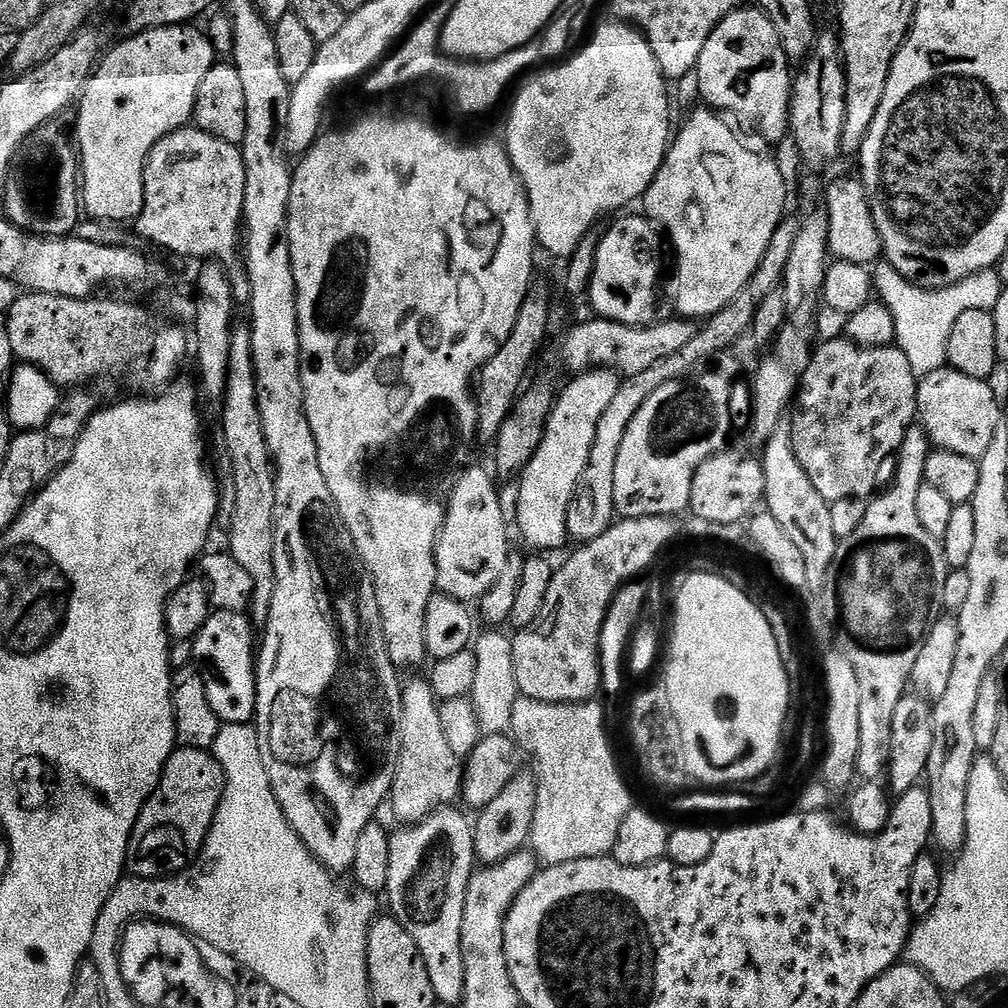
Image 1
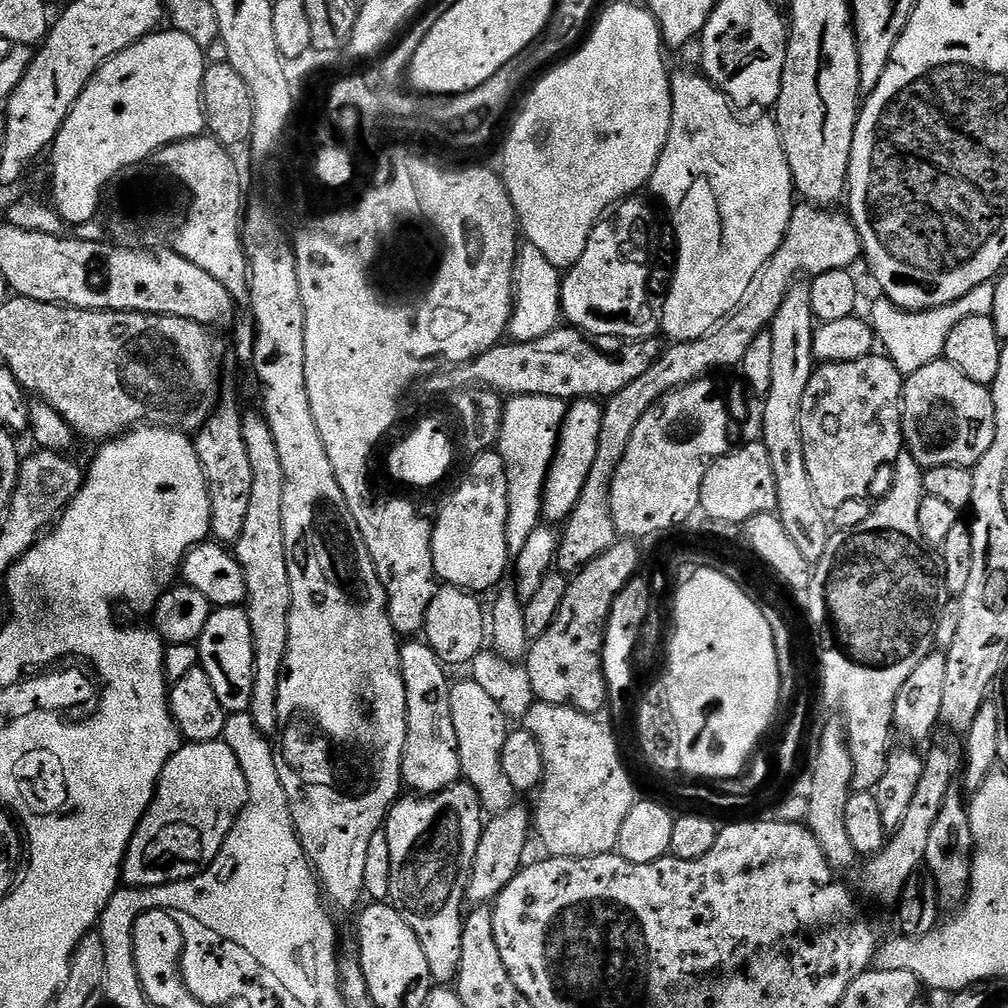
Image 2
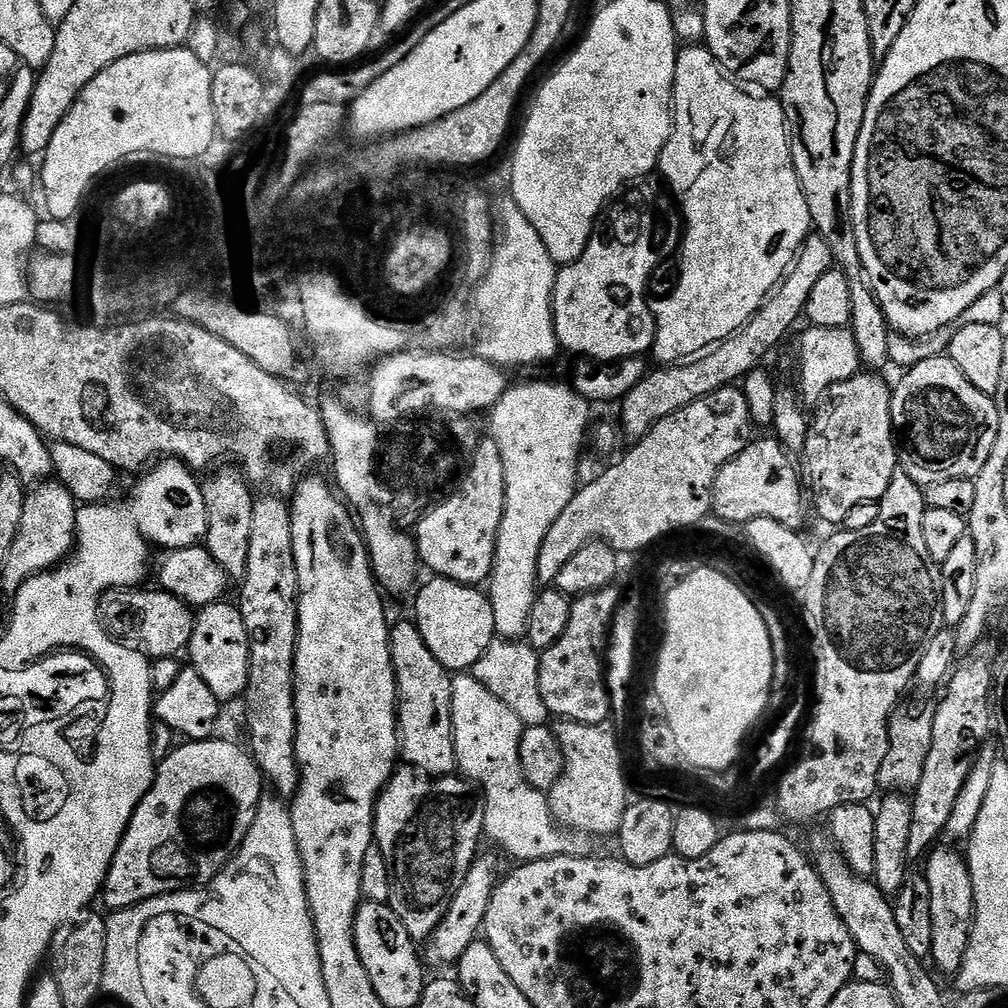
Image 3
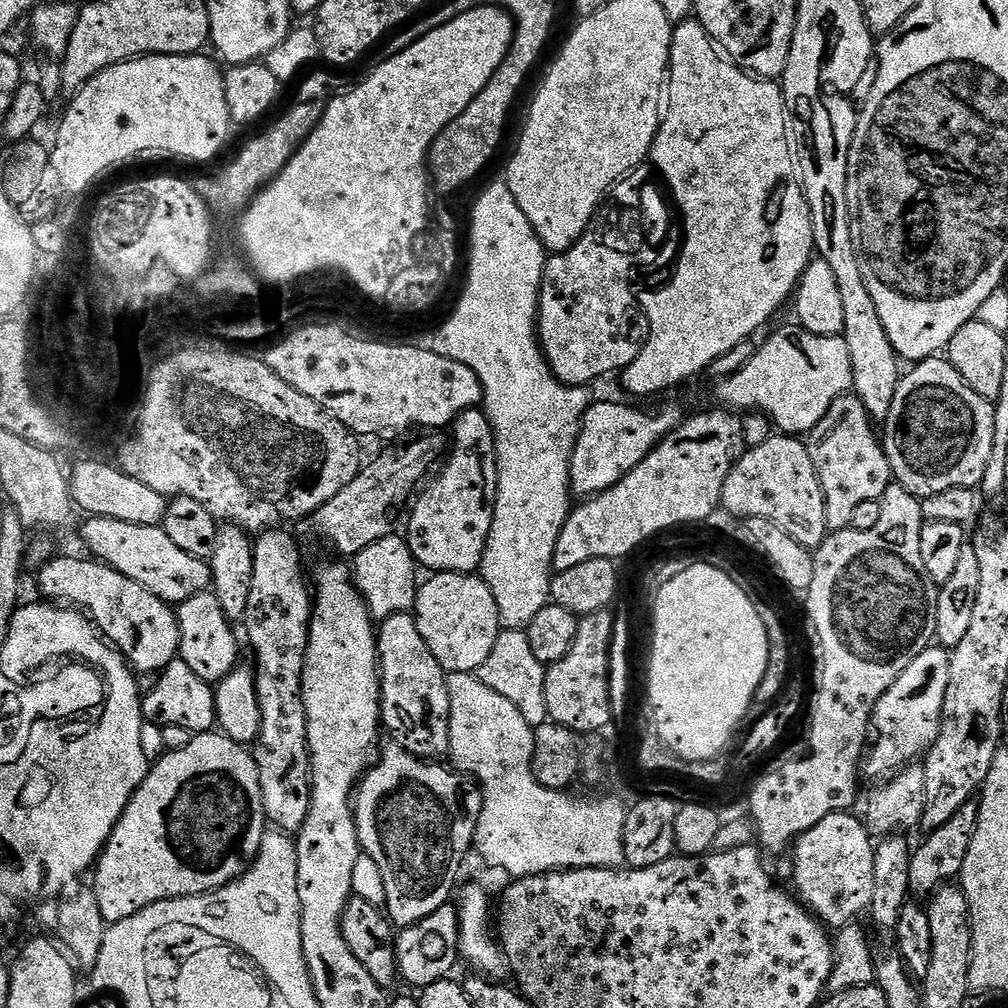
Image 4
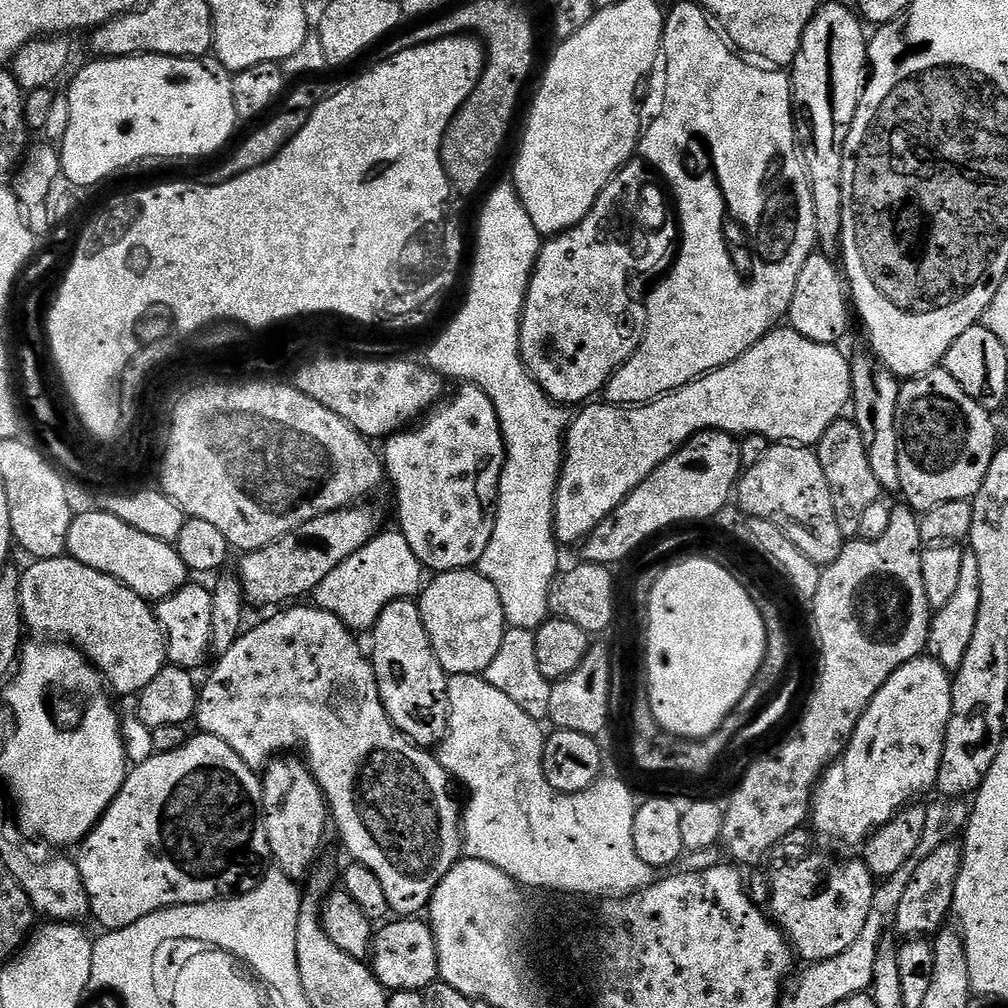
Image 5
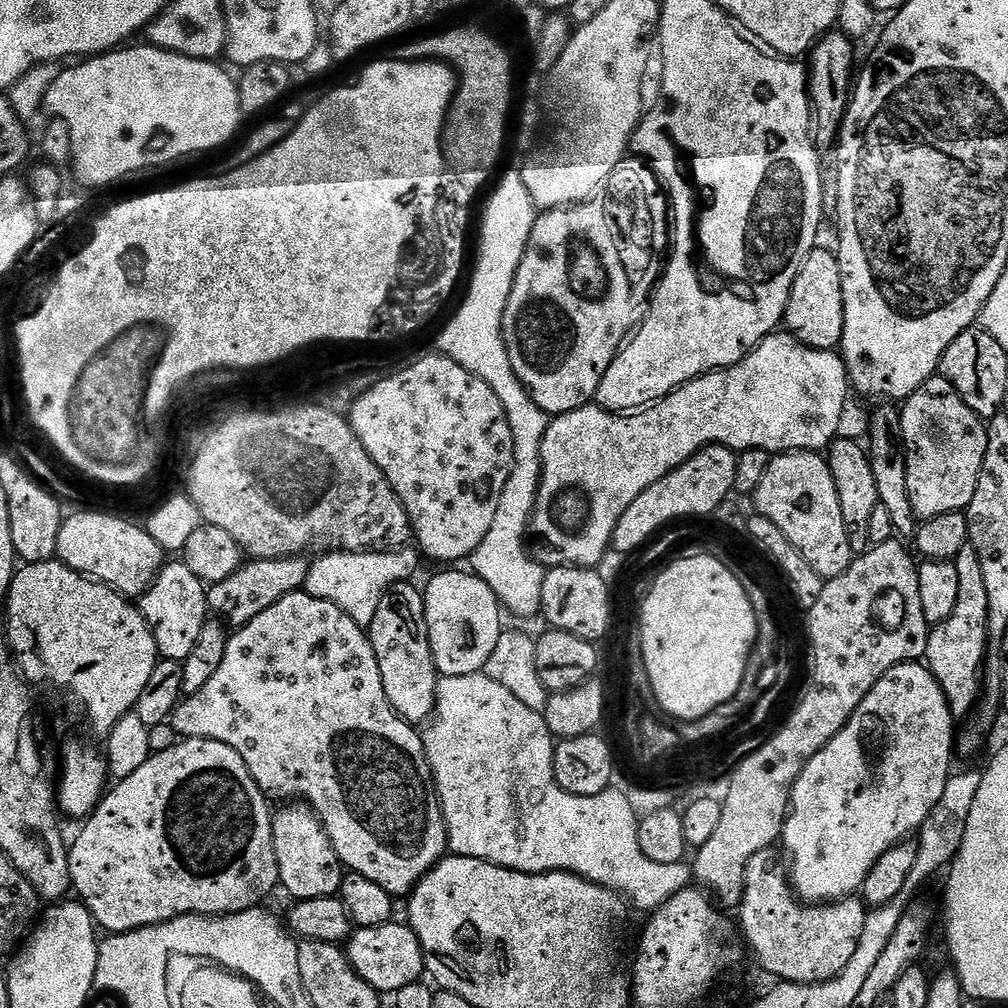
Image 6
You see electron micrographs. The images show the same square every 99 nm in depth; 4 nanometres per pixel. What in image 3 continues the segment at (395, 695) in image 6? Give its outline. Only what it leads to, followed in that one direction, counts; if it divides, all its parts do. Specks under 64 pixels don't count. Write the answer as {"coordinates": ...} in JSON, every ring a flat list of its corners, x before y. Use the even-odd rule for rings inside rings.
{"coordinates":[[412,622,391,625,388,656,392,660,394,692,400,695,398,737,403,763,425,776,453,775,457,767,452,733,452,676,442,662,430,654,430,646,426,646,422,634]]}

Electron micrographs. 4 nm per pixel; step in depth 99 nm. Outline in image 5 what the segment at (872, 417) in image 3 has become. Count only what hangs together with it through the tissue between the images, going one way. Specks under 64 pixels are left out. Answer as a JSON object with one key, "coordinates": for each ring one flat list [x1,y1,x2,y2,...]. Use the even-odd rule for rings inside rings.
{"coordinates":[[838,419,832,423,830,430,826,430,826,434,822,434,814,451,818,462,822,462,826,482,830,482,838,526,846,538,855,537,858,522,862,522,862,510,866,510,870,502,881,499,882,496,878,478,874,478,874,470,870,470,870,458,866,454,866,442,862,442,862,430,858,430,855,419]]}

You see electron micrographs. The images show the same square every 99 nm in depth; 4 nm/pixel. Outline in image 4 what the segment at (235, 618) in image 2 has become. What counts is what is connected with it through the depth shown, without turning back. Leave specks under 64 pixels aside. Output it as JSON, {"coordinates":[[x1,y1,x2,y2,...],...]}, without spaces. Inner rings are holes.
{"coordinates":[[211,590,199,592,194,594,194,598,186,598,186,602,182,602,176,608,176,617,180,623,179,659,184,660,186,666,190,666,190,670,194,670,194,674,198,674,198,678,209,682,218,682,226,674,230,674,233,668,237,667,236,655,239,654,240,648,236,645,235,634,232,633,234,624,233,621,226,618,215,592]]}

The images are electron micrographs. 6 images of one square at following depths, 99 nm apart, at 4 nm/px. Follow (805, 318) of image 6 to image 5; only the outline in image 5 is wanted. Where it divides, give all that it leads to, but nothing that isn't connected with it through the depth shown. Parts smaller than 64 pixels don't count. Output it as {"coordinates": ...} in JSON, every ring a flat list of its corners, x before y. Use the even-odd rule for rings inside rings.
{"coordinates":[[817,250,802,265,802,274,794,286,794,298,788,307,787,323,802,338,819,344,841,343,840,339,848,332,848,312,850,316,850,293,846,287,841,269,832,261,831,255]]}

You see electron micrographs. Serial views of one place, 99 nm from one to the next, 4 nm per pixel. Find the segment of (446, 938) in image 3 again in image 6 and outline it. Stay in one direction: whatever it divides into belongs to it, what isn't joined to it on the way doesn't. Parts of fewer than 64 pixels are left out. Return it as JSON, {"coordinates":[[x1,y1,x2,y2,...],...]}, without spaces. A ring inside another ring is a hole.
{"coordinates":[[393,922,382,926,356,928,346,941,348,961,352,969,376,992,395,994,402,986,417,983,425,975,424,951,420,949,414,930,407,923]]}

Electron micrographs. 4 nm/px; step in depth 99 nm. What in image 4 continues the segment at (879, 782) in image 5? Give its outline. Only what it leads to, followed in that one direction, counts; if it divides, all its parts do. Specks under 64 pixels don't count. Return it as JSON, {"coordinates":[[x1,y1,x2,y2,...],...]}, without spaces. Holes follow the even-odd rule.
{"coordinates":[[943,646,926,649,910,662,910,666,906,666,906,670,902,670,902,674,898,674,898,682,882,694,872,715,870,728,874,739,862,764,865,777,891,777,927,753,940,733,946,686,950,686,950,652]]}

